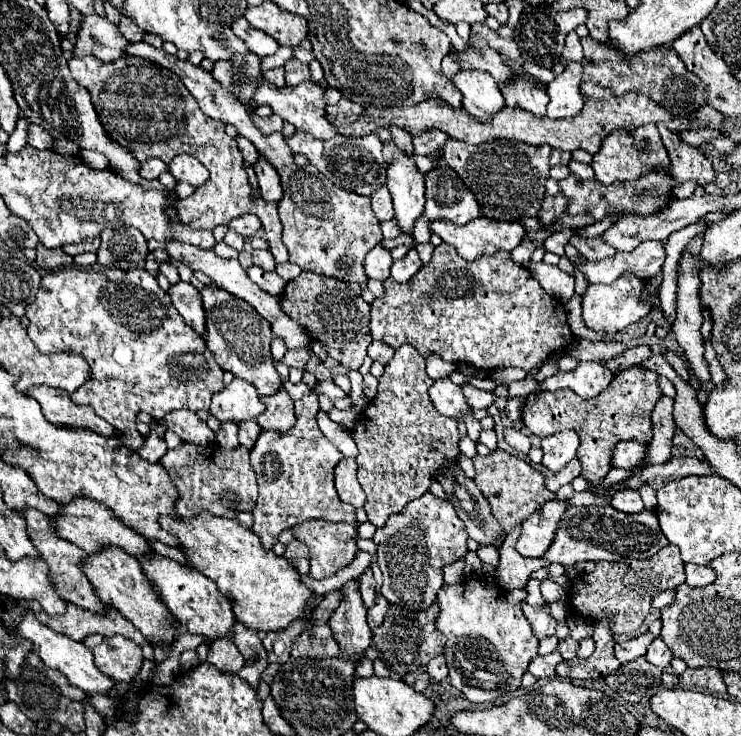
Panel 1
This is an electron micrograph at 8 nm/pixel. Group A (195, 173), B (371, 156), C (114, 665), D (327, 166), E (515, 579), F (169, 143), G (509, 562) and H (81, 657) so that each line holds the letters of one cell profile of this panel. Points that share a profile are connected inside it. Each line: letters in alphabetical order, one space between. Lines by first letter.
A
B D
C
E G
F
H

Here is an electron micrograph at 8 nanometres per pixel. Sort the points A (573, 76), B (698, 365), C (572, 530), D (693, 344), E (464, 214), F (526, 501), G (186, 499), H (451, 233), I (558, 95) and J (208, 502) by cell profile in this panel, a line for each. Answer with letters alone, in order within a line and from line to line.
A I
B D
C
E
F
G J
H

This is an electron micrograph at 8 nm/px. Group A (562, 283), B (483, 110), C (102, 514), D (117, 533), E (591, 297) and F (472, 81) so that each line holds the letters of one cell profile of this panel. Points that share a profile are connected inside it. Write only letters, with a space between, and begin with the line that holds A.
A
B F
C D
E

